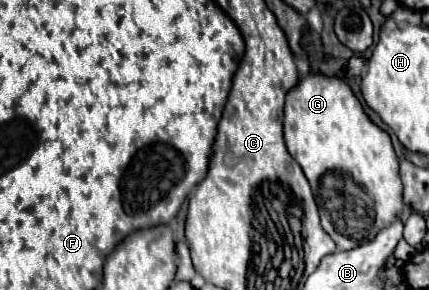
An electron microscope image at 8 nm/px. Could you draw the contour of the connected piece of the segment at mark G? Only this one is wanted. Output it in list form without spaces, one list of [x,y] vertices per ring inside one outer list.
[[[307,74],[287,94],[285,102],[285,142],[291,156],[303,168],[321,216],[323,230],[333,238],[339,250],[351,250],[371,242],[379,230],[391,226],[403,212],[403,184],[399,178],[399,160],[391,138],[375,126],[363,112],[359,100],[341,78]]]

